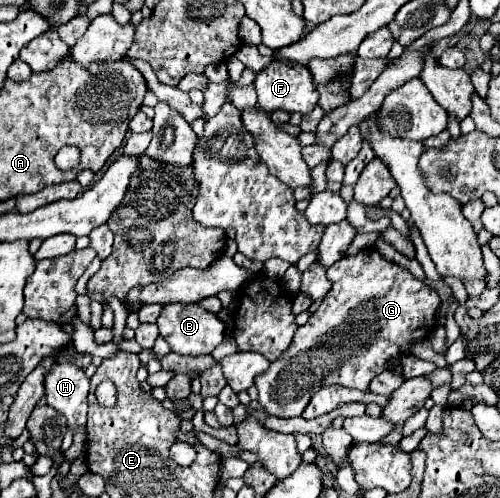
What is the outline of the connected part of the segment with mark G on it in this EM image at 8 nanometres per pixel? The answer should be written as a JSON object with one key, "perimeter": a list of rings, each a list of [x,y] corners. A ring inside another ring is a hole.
{"perimeter":[[[365,248],[355,256],[343,256],[327,270],[327,278],[331,280],[333,288],[327,292],[317,312],[311,314],[305,326],[299,326],[291,346],[281,354],[281,358],[271,362],[267,372],[255,378],[255,386],[259,388],[259,404],[271,416],[301,416],[311,396],[329,384],[367,390],[369,382],[387,370],[387,362],[391,358],[405,354],[413,342],[431,336],[435,330],[435,312],[439,306],[437,292],[425,286],[421,280],[413,278],[409,270],[397,264],[389,264],[389,260],[385,260],[375,248]]]}

